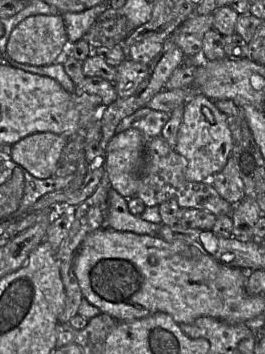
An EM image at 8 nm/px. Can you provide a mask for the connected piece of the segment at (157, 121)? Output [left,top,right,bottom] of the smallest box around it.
[115,106,169,142]

